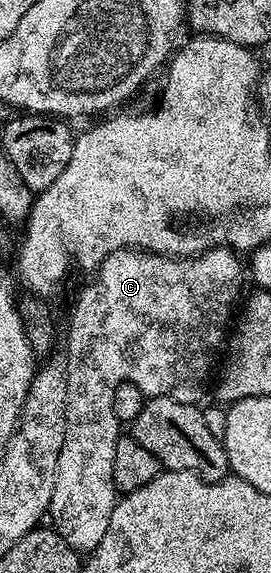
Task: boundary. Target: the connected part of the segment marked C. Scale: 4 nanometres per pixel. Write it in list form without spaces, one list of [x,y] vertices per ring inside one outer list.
[[[228,247],[210,248],[201,256],[172,256],[155,250],[122,248],[110,252],[99,263],[95,281],[85,285],[83,293],[76,298],[65,345],[69,382],[65,442],[61,442],[61,458],[57,458],[57,478],[49,509],[50,515],[55,515],[54,527],[70,548],[96,548],[101,538],[105,538],[105,530],[109,530],[109,518],[113,518],[117,503],[113,450],[121,434],[121,422],[113,414],[113,390],[126,380],[133,380],[138,388],[147,390],[151,380],[155,380],[154,395],[173,394],[187,404],[199,400],[203,383],[215,364],[215,355],[218,352],[220,355],[228,339],[233,313],[244,295],[245,264],[238,259],[242,260]]]

